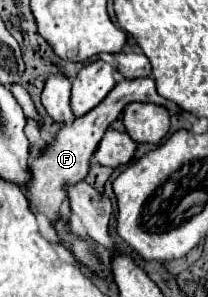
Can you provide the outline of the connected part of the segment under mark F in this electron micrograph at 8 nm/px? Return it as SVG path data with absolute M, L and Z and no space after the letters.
M140 77L140 79L122 79L120 83L116 83L116 87L104 97L104 103L100 103L100 107L96 107L96 111L88 111L88 115L76 117L72 123L66 123L60 133L48 143L48 147L44 149L44 153L40 153L40 157L30 161L30 181L28 187L24 187L24 195L30 201L30 207L36 213L46 215L46 219L50 223L70 223L70 205L68 205L68 197L64 193L64 183L78 183L86 177L88 173L88 165L90 165L90 157L96 151L104 131L110 127L110 123L120 115L120 111L132 103L132 101L146 101L146 103L156 103L156 105L164 105L170 111L178 111L182 113L182 109L172 103L166 101L164 97L158 95L154 79L152 77Z

